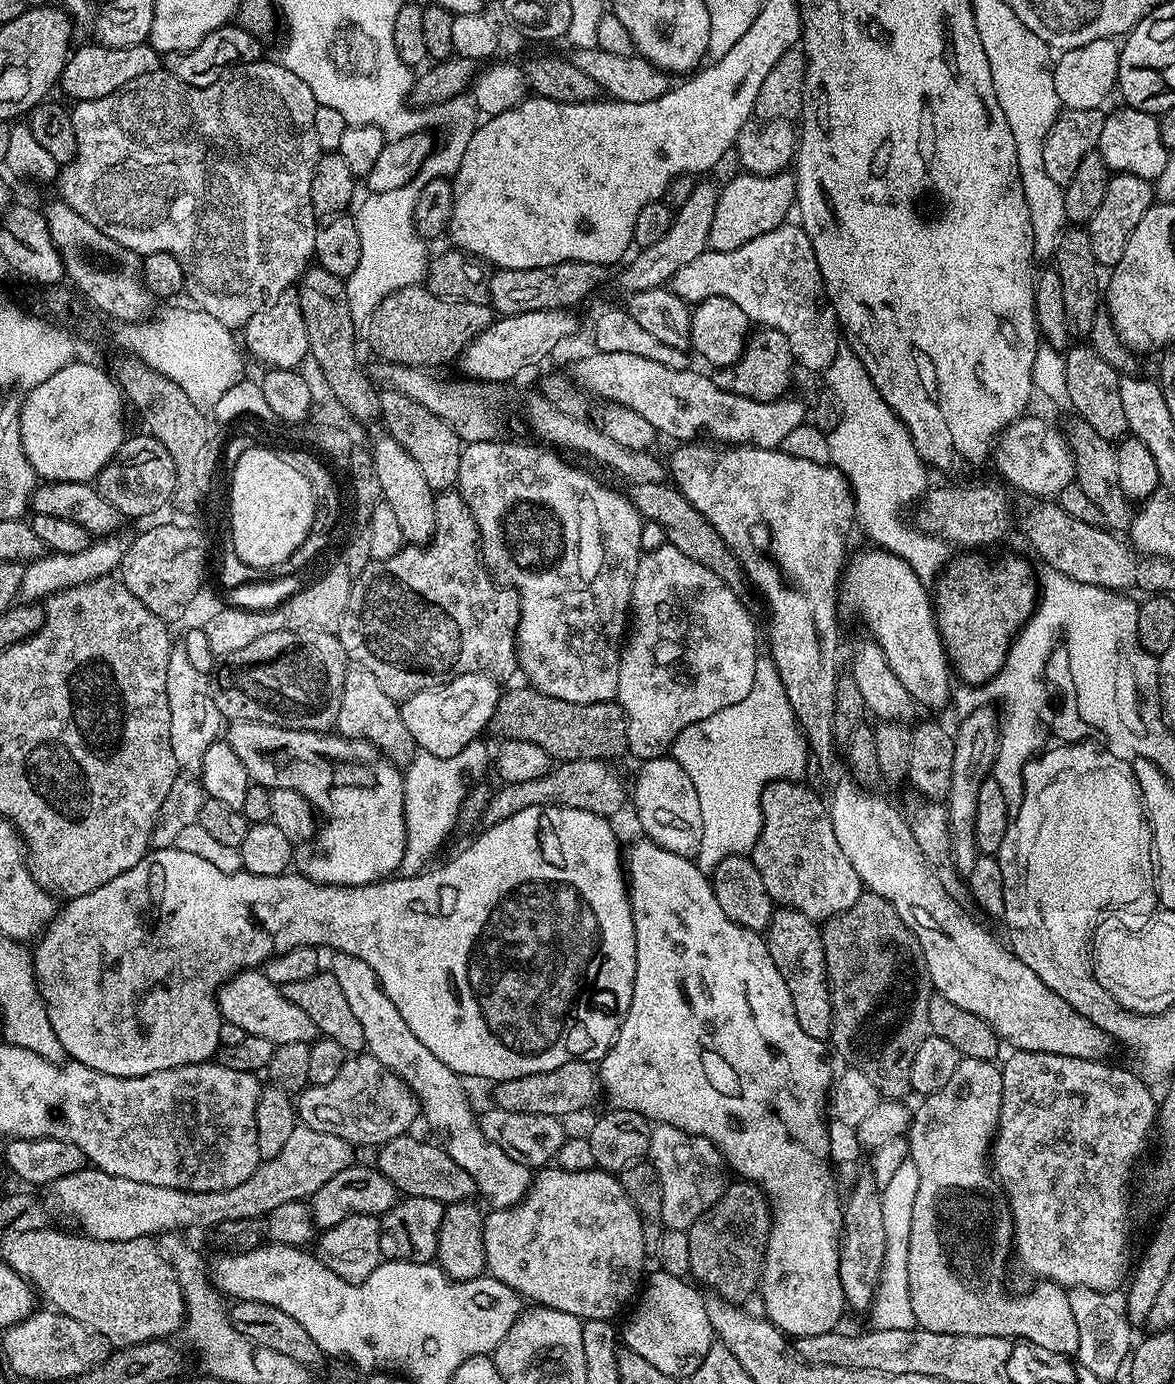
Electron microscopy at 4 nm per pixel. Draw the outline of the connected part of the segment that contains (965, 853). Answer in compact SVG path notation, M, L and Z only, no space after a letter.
M992 706L976 708L970 715L959 721L960 729L955 729L954 770L951 788L946 797L948 809L948 829L952 835L952 857L954 866L961 874L976 868L976 819L978 818L978 792L982 782L989 779L999 753L999 738L1002 724L996 721L997 709Z

